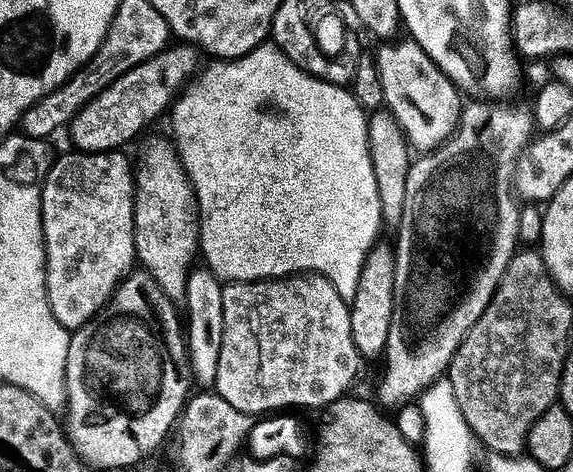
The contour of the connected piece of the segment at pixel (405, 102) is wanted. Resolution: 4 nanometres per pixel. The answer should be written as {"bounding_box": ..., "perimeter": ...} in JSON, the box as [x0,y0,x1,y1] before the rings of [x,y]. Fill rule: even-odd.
{"bounding_box":[374,39,462,155],"perimeter":[[[411,39],[399,41],[381,44],[381,49],[374,53],[376,67],[380,72],[382,89],[385,91],[384,104],[400,124],[409,146],[420,155],[433,153],[453,137],[460,125],[462,93],[416,41]]]}

